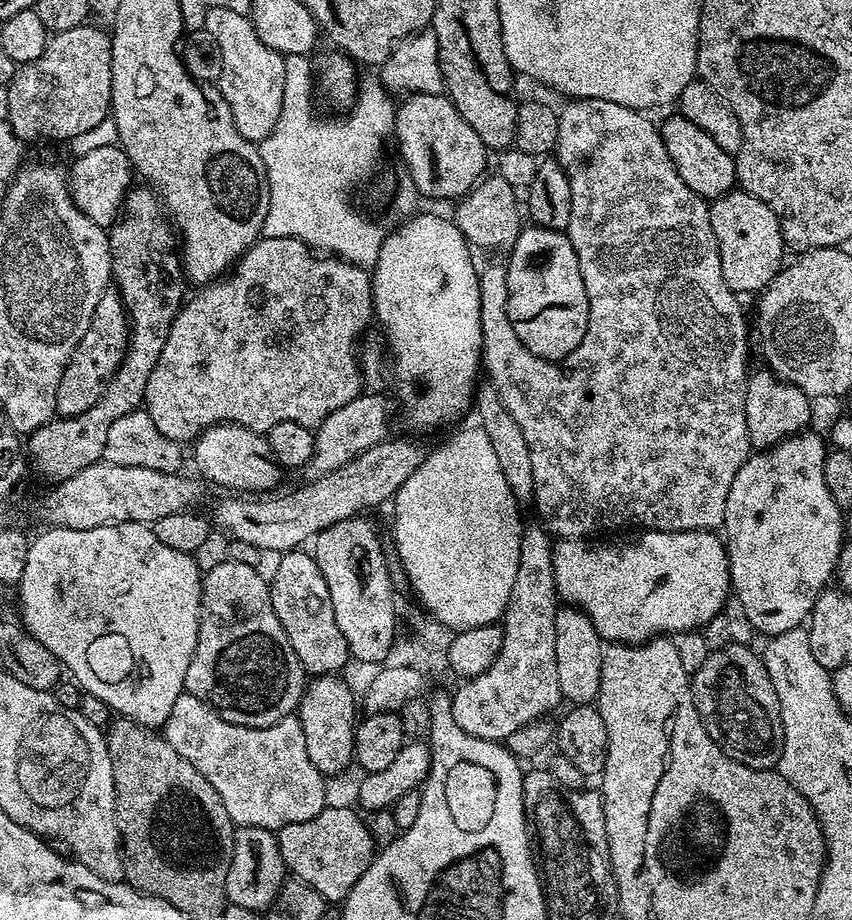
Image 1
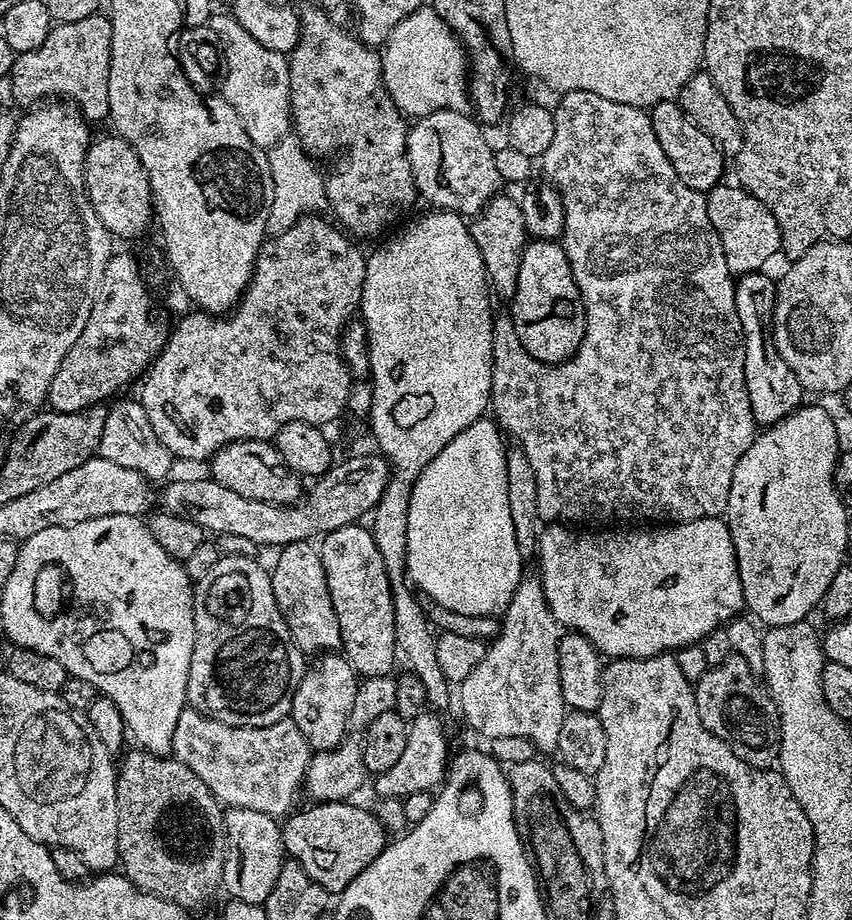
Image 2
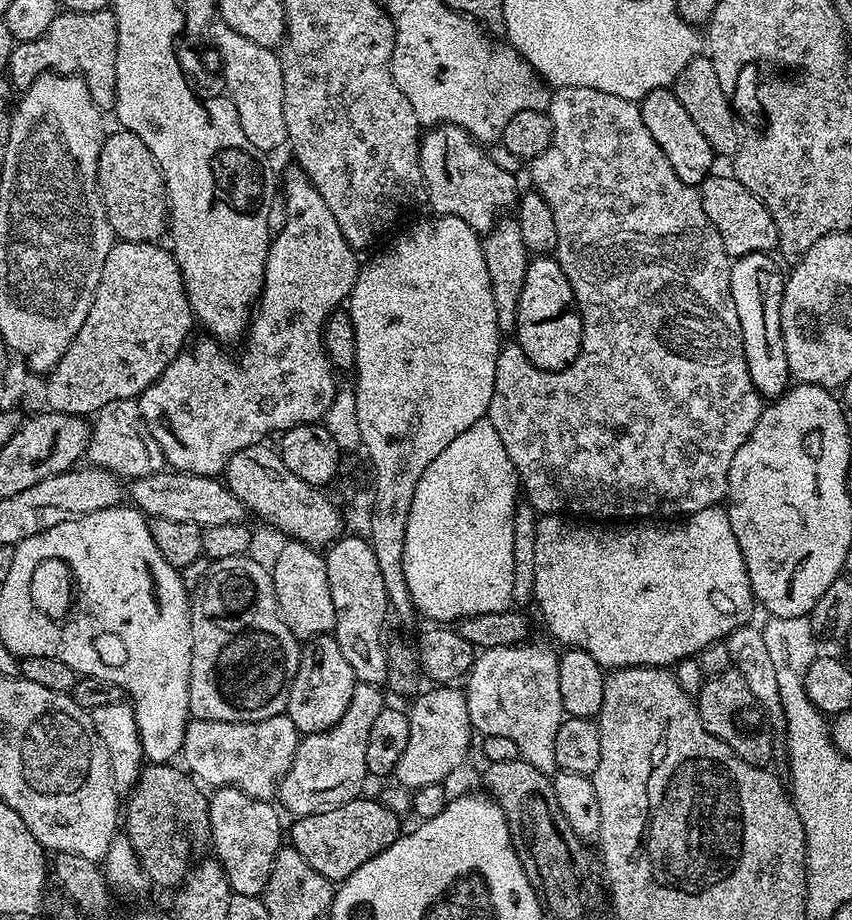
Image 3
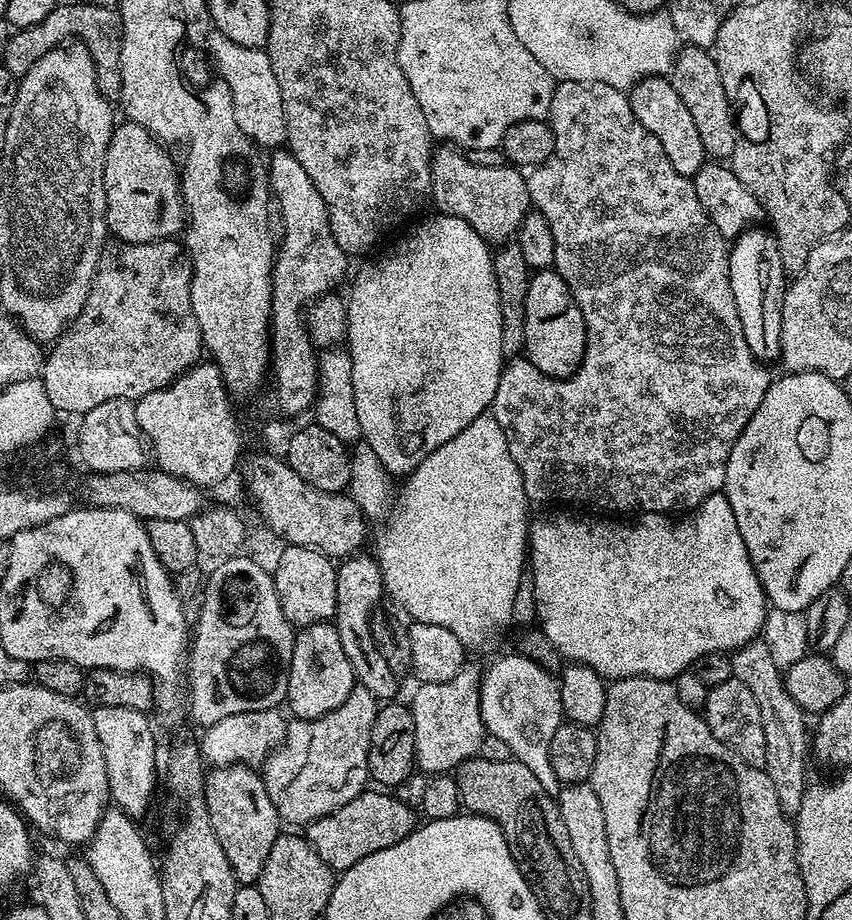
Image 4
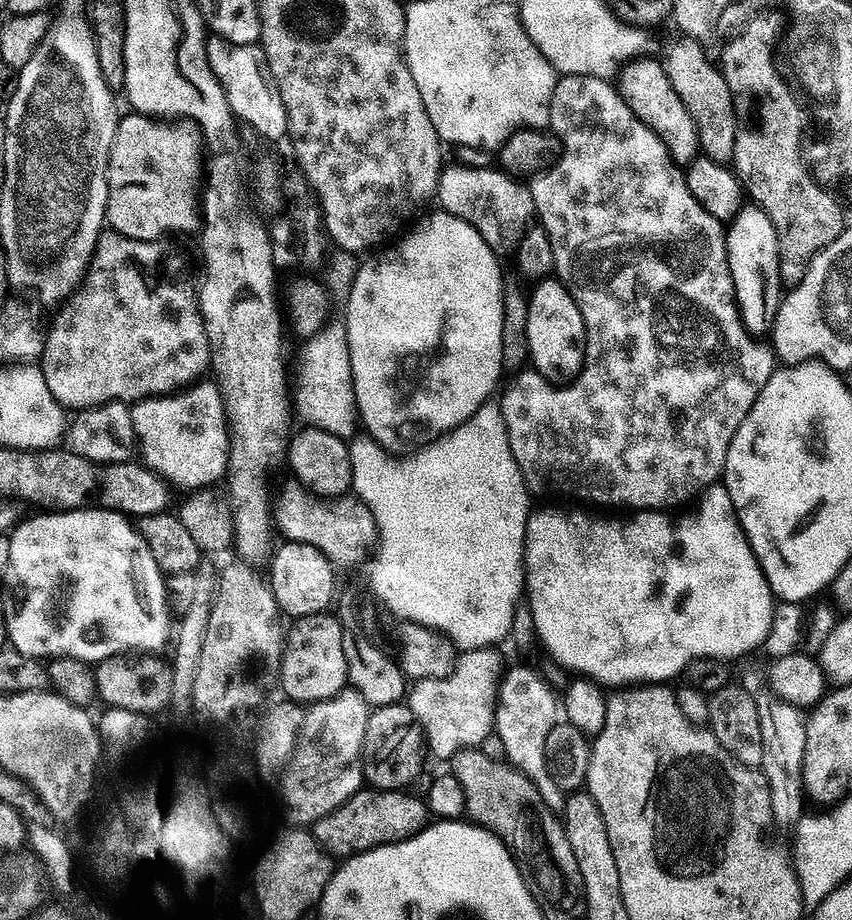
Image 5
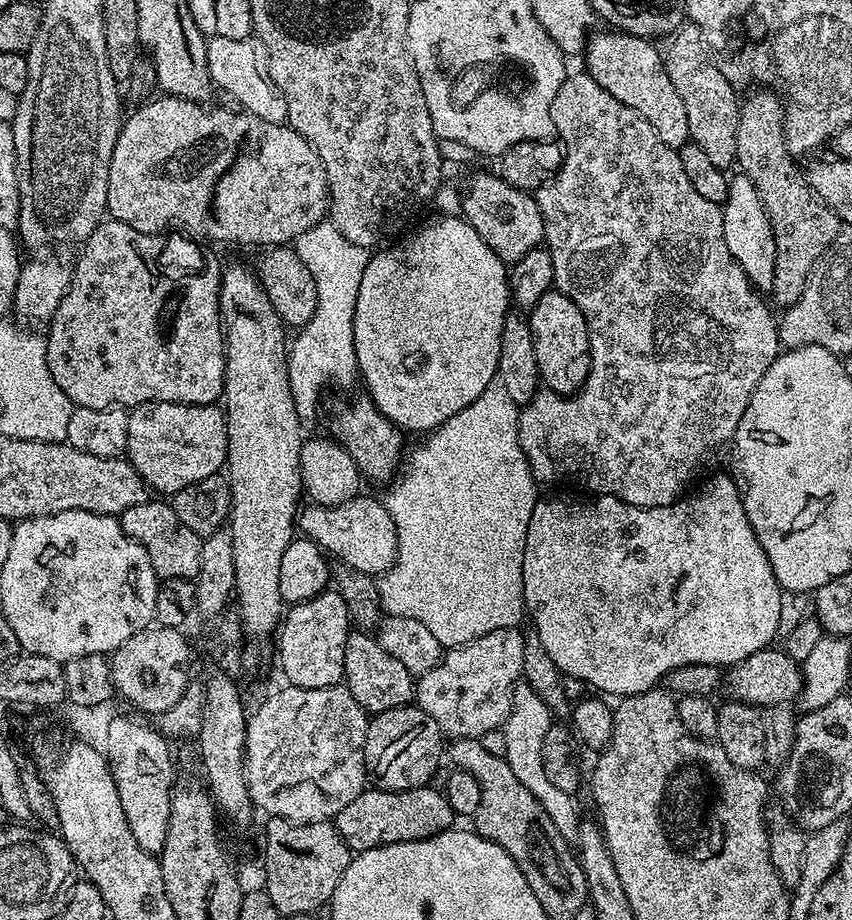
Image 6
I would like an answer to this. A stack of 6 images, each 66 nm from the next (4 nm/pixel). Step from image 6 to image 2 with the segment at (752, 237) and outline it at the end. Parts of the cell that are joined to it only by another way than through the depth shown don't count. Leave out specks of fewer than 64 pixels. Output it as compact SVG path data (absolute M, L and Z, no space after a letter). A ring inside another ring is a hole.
M767 271L747 272L736 280L736 309L738 322L744 335L744 377L746 394L750 398L750 410L757 425L776 424L795 408L801 407L806 390L798 382L794 370L778 354L772 337L772 311L776 305L777 281L767 276Z

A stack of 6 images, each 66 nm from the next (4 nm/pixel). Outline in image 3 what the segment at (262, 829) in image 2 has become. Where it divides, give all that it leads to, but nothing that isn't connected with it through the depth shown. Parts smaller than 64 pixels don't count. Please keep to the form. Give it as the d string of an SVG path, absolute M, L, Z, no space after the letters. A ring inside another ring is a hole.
M221 785L209 795L211 834L215 857L222 865L233 892L260 896L269 880L274 858L283 845L281 813L273 803L254 799L240 788Z

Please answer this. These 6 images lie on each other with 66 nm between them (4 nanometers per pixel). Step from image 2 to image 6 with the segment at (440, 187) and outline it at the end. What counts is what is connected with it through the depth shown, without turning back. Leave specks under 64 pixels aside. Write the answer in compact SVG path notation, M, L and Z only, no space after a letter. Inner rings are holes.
M498 174L476 176L472 185L463 189L462 216L470 226L474 226L474 230L478 230L482 242L486 242L486 246L490 246L490 250L494 250L494 254L498 254L505 265L516 264L522 254L544 244L542 210L535 195L510 186L510 182Z

